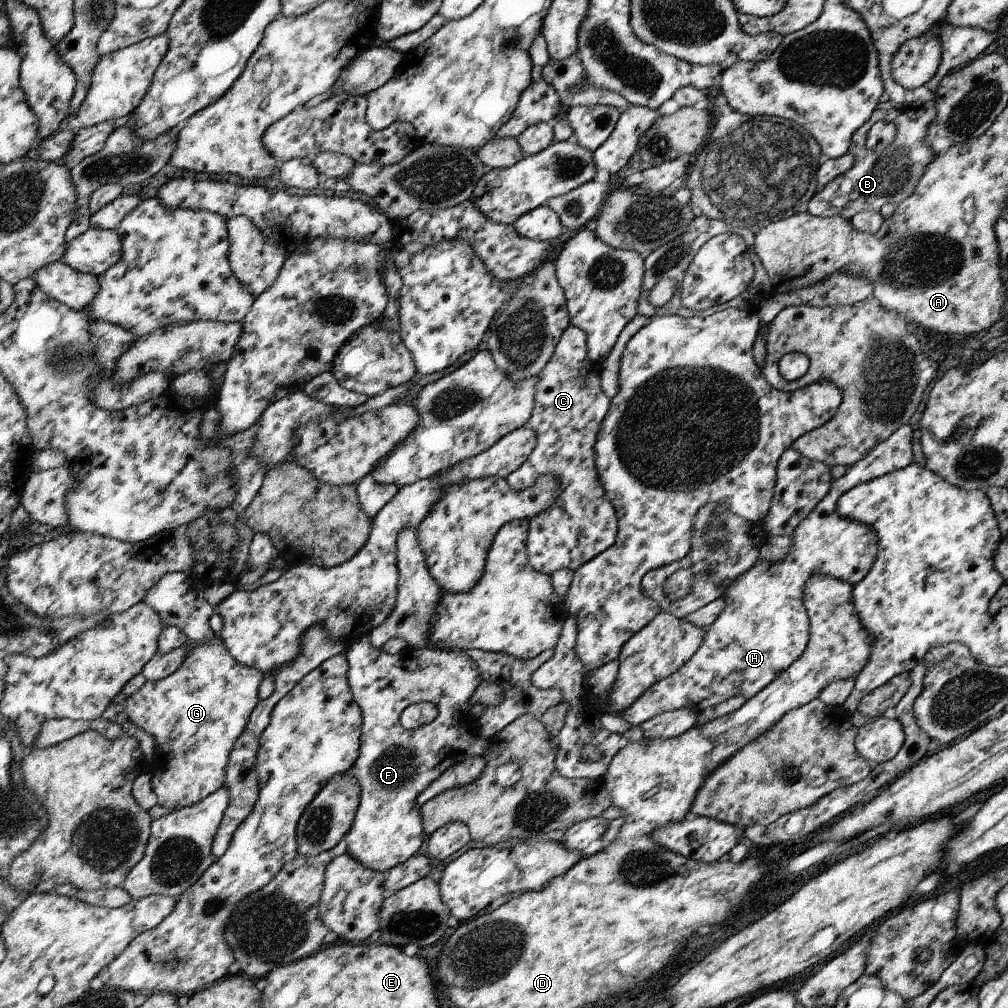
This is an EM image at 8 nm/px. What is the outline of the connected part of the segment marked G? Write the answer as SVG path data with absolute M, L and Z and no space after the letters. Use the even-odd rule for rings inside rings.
M219 634L202 645L190 643L188 646L189 654L176 672L165 679L146 681L125 702L126 716L157 739L156 759L151 768L151 785L157 796L156 809L162 812L180 811L181 808L200 803L224 786L231 750L241 738L248 719L258 704L258 688L265 677L265 673L257 668L236 660Z

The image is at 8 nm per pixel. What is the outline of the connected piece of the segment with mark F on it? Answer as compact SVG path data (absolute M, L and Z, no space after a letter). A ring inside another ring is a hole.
M362 635L357 641L352 640L347 649L350 652L349 669L350 680L354 680L354 696L358 696L357 703L362 704L361 715L366 716L366 734L361 734L362 752L351 770L360 785L359 805L343 843L351 859L384 873L412 859L422 848L426 830L421 810L415 807L420 793L451 766L470 757L483 757L489 744L495 740L482 736L480 722L474 719L469 709L470 696L481 683L482 676L477 662L466 651L406 646L400 652L390 654L375 647L371 640L371 636ZM424 701L437 706L439 717L436 721L416 730L403 727L401 716L405 708Z

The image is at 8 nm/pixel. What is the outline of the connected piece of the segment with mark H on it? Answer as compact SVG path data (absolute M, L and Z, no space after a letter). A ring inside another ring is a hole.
M902 425L893 436L874 447L858 464L848 468L846 474L831 482L830 492L816 505L808 518L805 518L790 537L794 546L786 558L777 563L758 562L748 572L733 581L721 595L725 598L725 607L719 618L707 628L705 642L692 659L680 671L654 683L632 707L625 709L622 715L628 722L639 725L653 716L674 709L691 708L697 713L707 708L716 707L733 697L741 696L747 701L768 687L786 668L792 666L809 644L812 636L812 620L806 608L806 584L816 575L826 575L835 579L860 583L874 568L879 555L877 532L864 521L843 517L838 510L842 495L850 492L858 484L877 479L885 474L906 468L912 462L912 426Z

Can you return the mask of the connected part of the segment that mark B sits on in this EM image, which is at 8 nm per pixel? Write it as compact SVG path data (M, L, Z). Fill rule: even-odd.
M892 101L878 103L873 115L866 121L854 134L852 142L848 147L851 154L855 154L857 157L856 162L852 165L850 170L847 170L844 174L840 174L831 180L824 189L816 193L810 200L808 212L816 215L817 217L833 217L842 216L852 220L854 215L857 215L860 211L874 211L877 213L882 212L888 204L895 204L898 206L914 194L916 188L918 188L919 181L922 180L922 176L927 171L927 167L935 160L937 156L935 148L932 147L930 134L931 123L937 118L937 106L934 101L928 101L925 104L896 104ZM879 120L883 120L889 123L894 123L896 127L895 139L880 152L871 149L867 146L866 139L868 131Z

